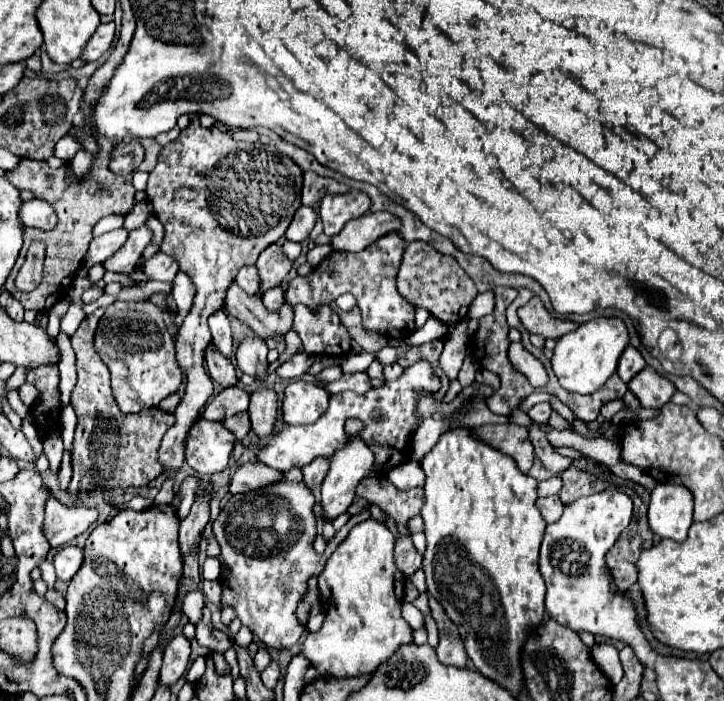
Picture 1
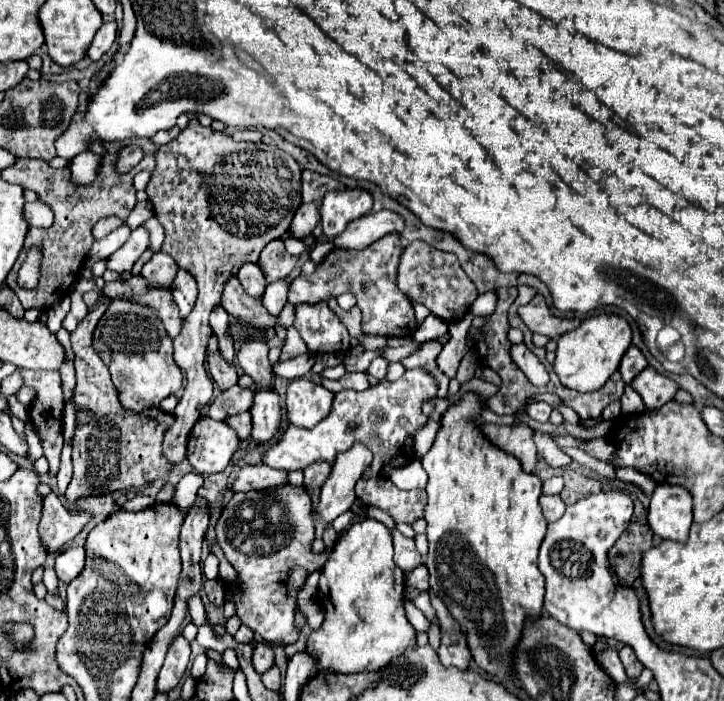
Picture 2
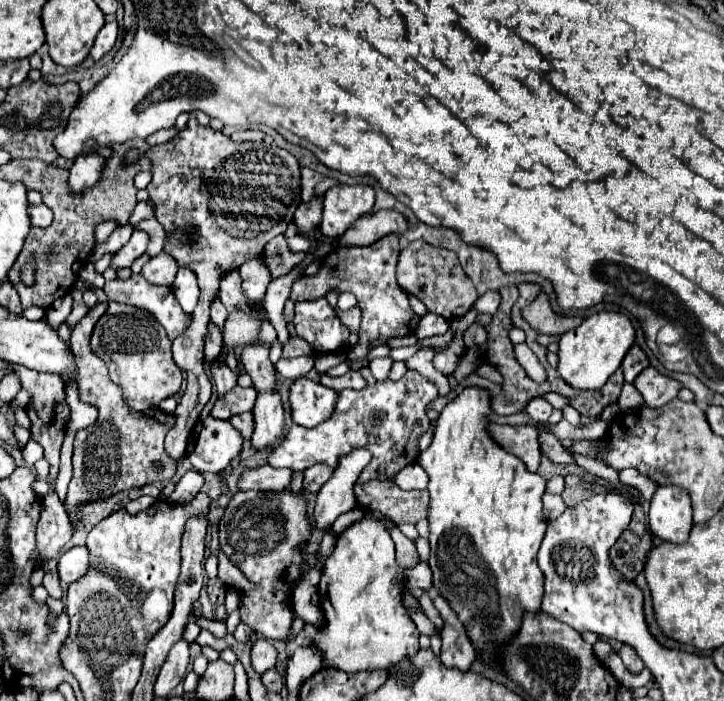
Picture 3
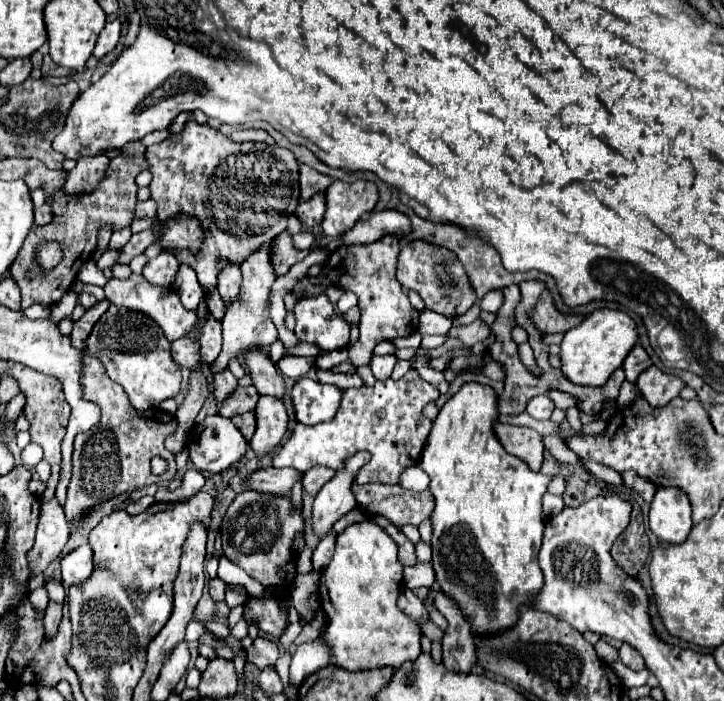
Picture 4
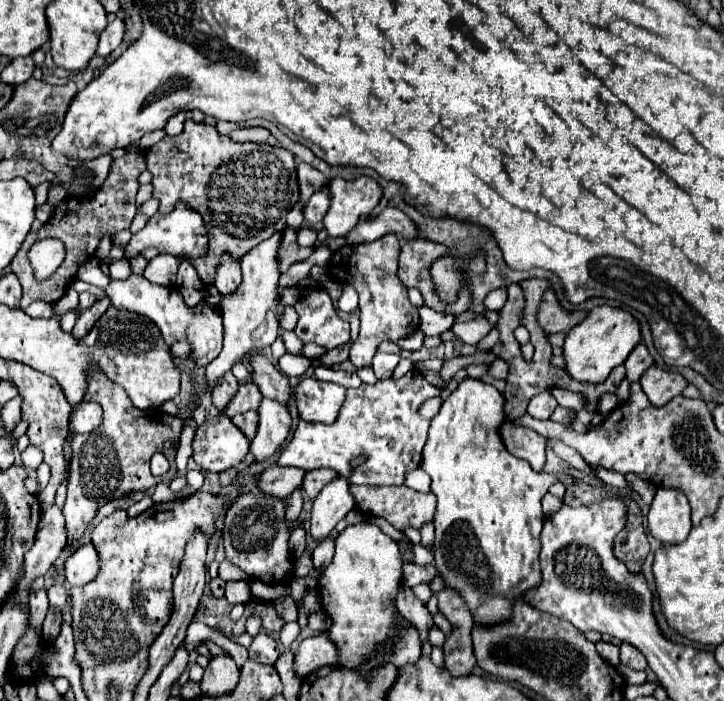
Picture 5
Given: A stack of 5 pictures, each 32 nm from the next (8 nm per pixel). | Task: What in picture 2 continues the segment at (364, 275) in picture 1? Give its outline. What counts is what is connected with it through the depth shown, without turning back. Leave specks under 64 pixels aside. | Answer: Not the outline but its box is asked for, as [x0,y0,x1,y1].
[288,234,416,338]

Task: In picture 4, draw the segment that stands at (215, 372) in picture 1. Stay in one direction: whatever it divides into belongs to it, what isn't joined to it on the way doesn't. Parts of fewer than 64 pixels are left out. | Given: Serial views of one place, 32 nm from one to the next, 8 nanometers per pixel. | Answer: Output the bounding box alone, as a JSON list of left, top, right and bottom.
[212,368,238,402]

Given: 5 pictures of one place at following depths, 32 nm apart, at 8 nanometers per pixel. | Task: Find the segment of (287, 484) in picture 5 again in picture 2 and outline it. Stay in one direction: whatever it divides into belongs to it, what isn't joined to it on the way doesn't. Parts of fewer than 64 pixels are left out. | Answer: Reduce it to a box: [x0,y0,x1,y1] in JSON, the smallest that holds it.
[232,464,288,492]

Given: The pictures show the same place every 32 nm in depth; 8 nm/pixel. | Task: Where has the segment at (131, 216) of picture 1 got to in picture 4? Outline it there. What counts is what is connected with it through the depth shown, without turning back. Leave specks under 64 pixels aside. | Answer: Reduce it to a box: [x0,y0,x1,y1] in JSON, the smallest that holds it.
[134,200,156,220]

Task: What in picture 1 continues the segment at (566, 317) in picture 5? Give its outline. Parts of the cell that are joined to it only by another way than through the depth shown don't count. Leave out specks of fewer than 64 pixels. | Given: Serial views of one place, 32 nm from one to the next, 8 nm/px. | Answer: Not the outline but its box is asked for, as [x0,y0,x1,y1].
[518,296,578,340]

